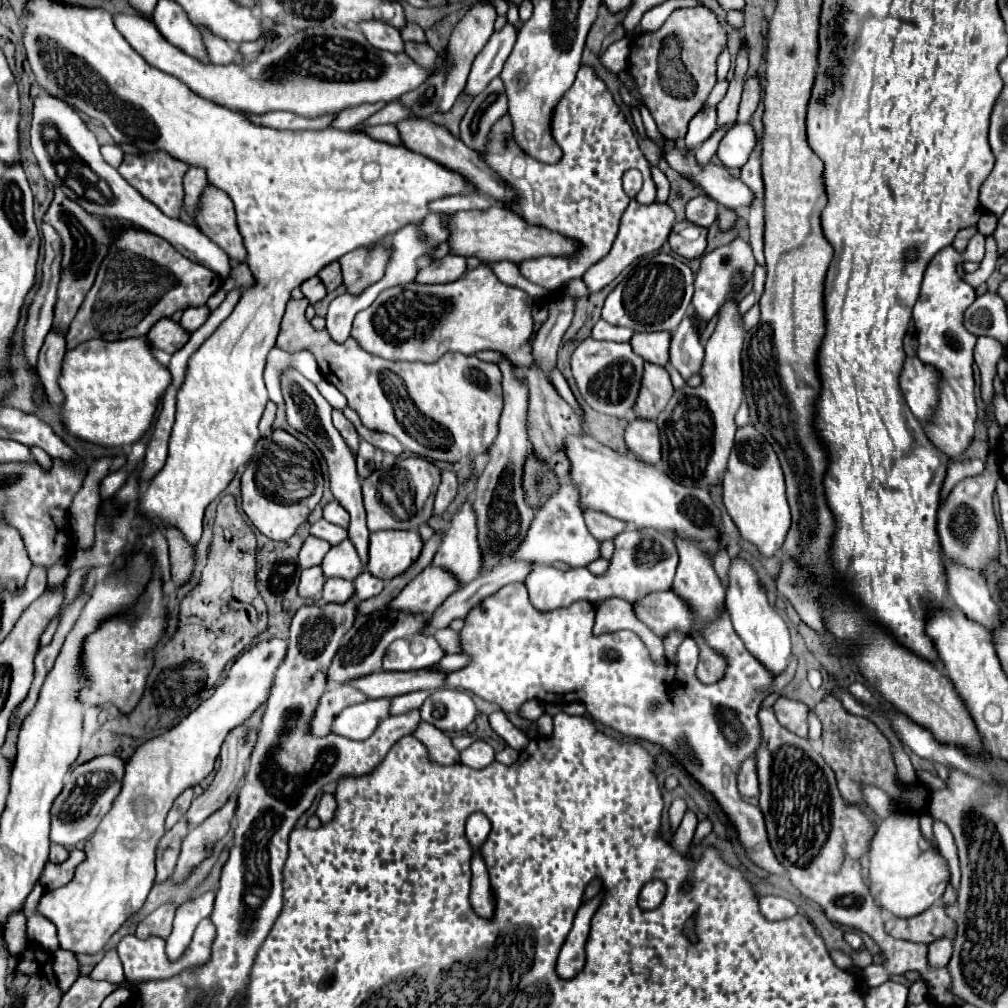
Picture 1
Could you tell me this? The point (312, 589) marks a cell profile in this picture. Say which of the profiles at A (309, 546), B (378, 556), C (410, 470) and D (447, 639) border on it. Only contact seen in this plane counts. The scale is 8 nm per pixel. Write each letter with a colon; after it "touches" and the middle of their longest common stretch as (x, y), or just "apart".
A: touches (310, 567)
B: apart
C: apart
D: apart

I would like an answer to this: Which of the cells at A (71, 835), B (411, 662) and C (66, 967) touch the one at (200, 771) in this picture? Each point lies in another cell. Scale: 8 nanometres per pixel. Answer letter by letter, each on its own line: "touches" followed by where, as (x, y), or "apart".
A: touches (111, 802)
B: apart
C: touches (68, 950)

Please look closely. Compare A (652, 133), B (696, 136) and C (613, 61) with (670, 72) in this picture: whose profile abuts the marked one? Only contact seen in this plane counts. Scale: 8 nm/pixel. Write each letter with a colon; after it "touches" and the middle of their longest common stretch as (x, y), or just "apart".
A: touches (655, 122)
B: touches (688, 123)
C: touches (629, 51)

